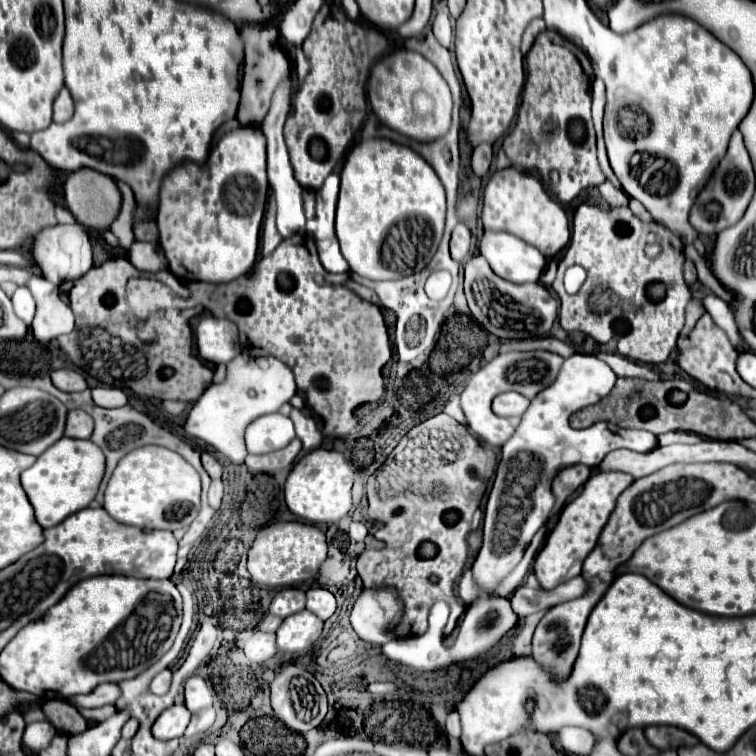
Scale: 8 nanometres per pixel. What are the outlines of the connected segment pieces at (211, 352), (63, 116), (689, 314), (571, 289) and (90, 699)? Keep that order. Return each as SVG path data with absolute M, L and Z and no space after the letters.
M206 315L196 329L198 353L210 363L228 363L238 351L238 329L228 319L216 319Z
M64 87L54 101L54 121L66 123L72 115L74 115L74 101L70 97L70 91Z
M690 301L688 307L686 307L686 327L684 327L684 335L688 335L692 331L692 327L696 325L696 321L700 319L700 315L704 315L704 307L698 303L698 301Z
M572 265L564 275L564 287L568 293L576 293L586 279L586 271L580 265Z
M102 683L98 685L92 693L88 695L76 695L72 701L78 707L104 707L104 705L114 705L116 699L120 697L120 687L116 683Z

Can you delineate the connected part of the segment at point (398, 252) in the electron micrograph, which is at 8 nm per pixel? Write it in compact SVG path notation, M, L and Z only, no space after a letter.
M366 139L352 147L340 173L340 199L336 208L336 237L352 273L372 281L382 281L422 271L438 249L444 231L444 217L444 187L434 169L418 153L388 139Z

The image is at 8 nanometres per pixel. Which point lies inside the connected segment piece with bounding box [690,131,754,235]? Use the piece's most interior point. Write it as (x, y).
(722, 202)

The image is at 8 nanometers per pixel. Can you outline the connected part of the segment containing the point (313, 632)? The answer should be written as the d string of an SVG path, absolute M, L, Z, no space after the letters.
M308 609L294 613L278 627L278 649L284 653L304 653L318 641L322 627L324 621L316 619Z

